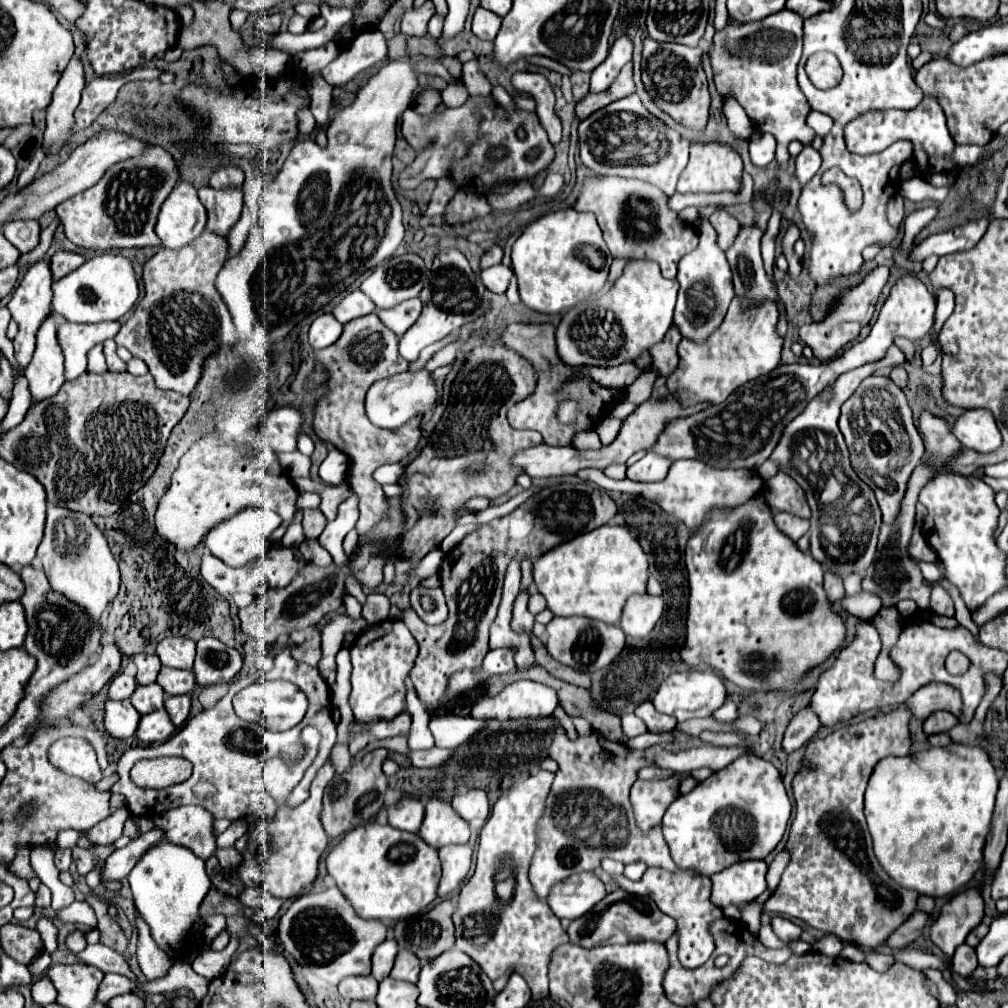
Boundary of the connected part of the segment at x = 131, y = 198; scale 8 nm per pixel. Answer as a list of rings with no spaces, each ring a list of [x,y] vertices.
[[[151,147],[141,157],[113,165],[97,185],[59,203],[55,211],[65,227],[67,239],[79,247],[93,251],[155,247],[161,245],[155,233],[155,221],[163,201],[177,181],[179,171],[171,153],[163,147]]]

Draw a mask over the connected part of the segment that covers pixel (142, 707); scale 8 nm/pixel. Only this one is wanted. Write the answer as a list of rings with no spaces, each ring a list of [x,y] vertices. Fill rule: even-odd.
[[[157,683],[137,685],[135,693],[131,695],[131,703],[141,715],[161,711],[163,703],[165,703],[165,693],[163,693],[163,689],[159,689]]]

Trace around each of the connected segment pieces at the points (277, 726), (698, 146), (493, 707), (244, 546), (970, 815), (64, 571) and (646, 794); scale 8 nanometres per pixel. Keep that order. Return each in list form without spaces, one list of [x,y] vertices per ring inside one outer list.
[[[259,679],[259,681],[251,683],[249,687],[241,689],[235,695],[233,707],[235,707],[235,713],[245,721],[259,723],[269,731],[287,731],[287,729],[301,723],[301,719],[303,719],[307,711],[308,700],[305,693],[293,683]]]
[[[709,141],[709,143],[693,143],[691,159],[681,173],[677,191],[679,193],[719,193],[719,191],[737,191],[741,187],[743,161],[735,149],[725,143]]]
[[[515,681],[497,697],[477,701],[471,715],[477,719],[537,719],[547,717],[557,707],[557,693],[535,681]]]
[[[259,507],[243,509],[243,513],[237,513],[229,521],[223,521],[215,529],[211,529],[205,537],[205,545],[223,563],[231,567],[245,567],[247,563],[257,561],[267,551],[267,547],[271,545],[271,535],[279,525],[281,525],[281,517],[275,515],[275,511],[265,511]]]
[[[949,745],[931,747],[907,757],[887,757],[879,761],[871,773],[864,795],[864,815],[873,837],[875,857],[887,875],[921,895],[945,897],[959,893],[983,865],[983,847],[991,825],[999,779],[979,747]]]
[[[47,507],[45,537],[37,549],[37,555],[47,573],[51,591],[71,599],[79,605],[91,623],[97,623],[101,613],[119,593],[119,567],[113,559],[103,533],[95,527],[89,515],[75,513],[65,507]]]
[[[677,773],[659,781],[635,781],[631,787],[631,807],[635,823],[643,833],[661,825],[663,813],[671,801],[679,797],[679,783],[685,773]]]

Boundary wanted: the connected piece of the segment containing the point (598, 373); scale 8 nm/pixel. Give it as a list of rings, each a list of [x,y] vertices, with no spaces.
[[[623,363],[619,367],[587,367],[581,371],[581,375],[589,375],[591,381],[603,385],[603,387],[615,387],[615,389],[623,389],[627,385],[631,385],[639,373],[643,373],[643,369],[639,369],[635,363]]]

